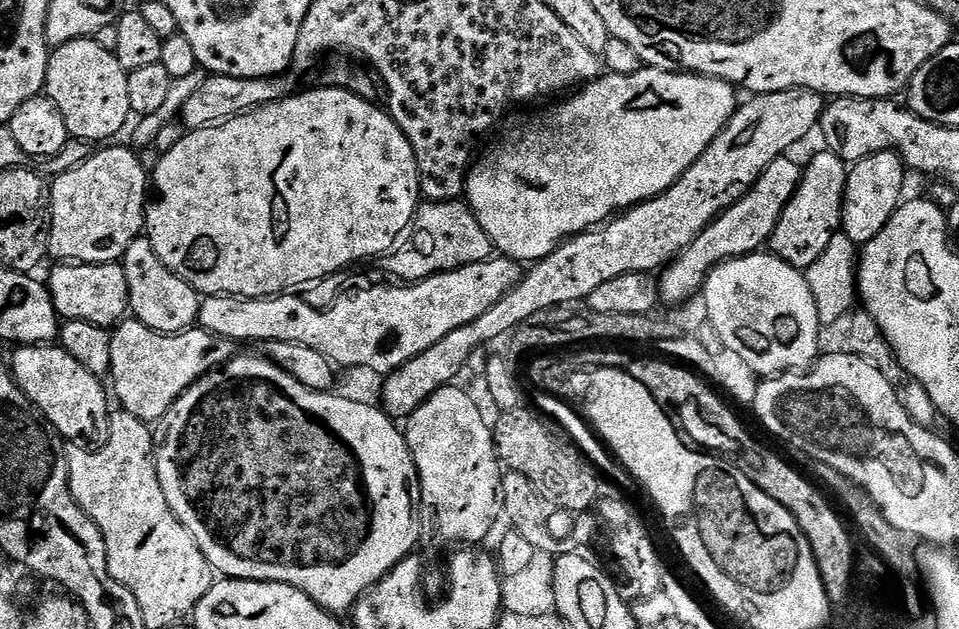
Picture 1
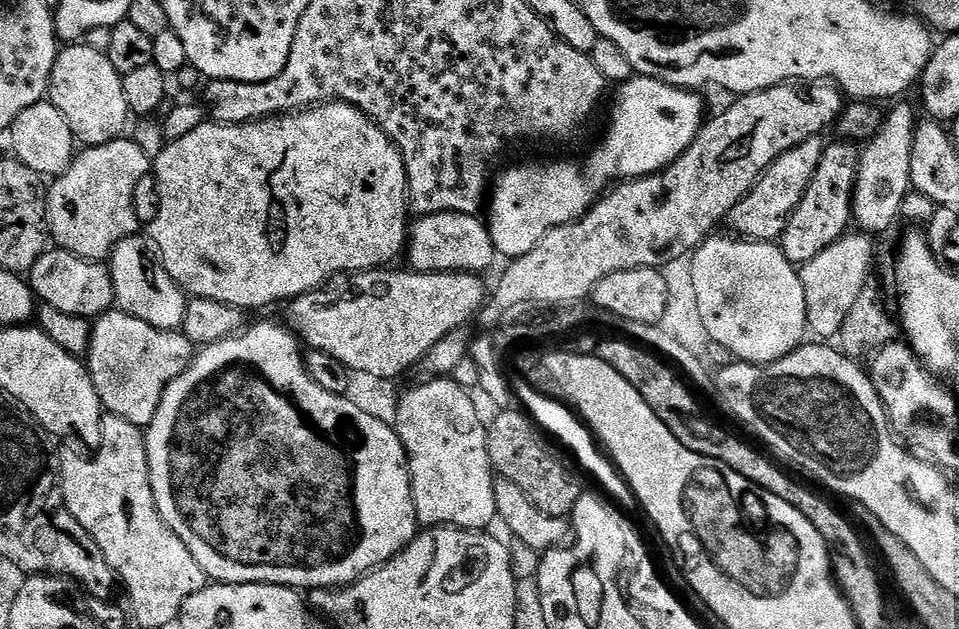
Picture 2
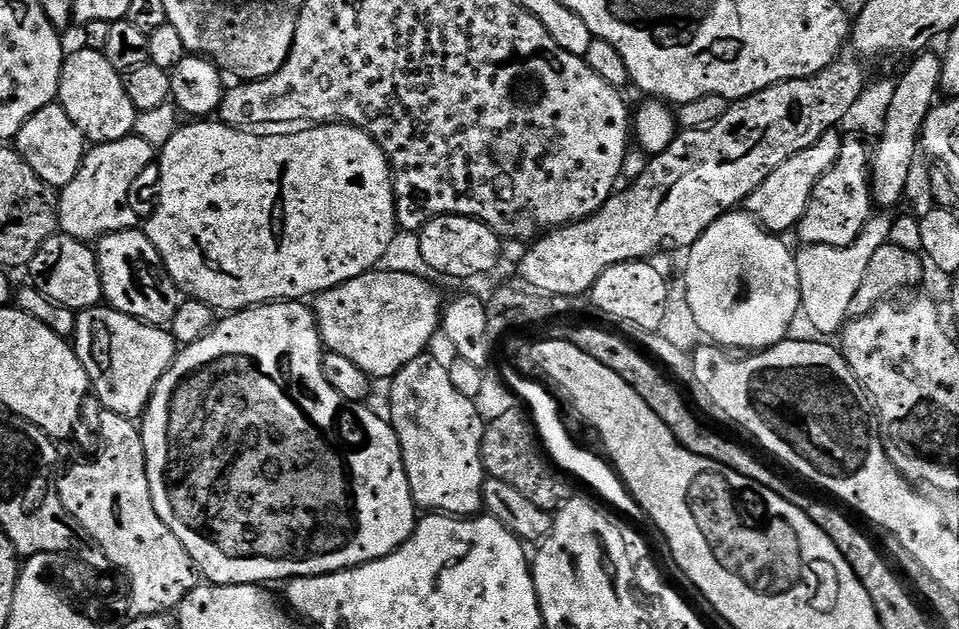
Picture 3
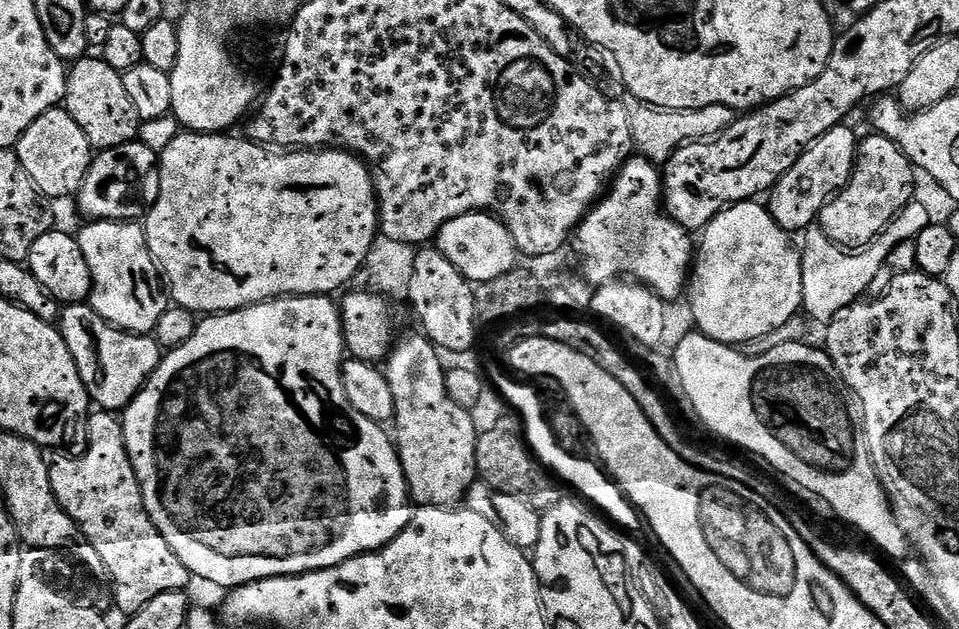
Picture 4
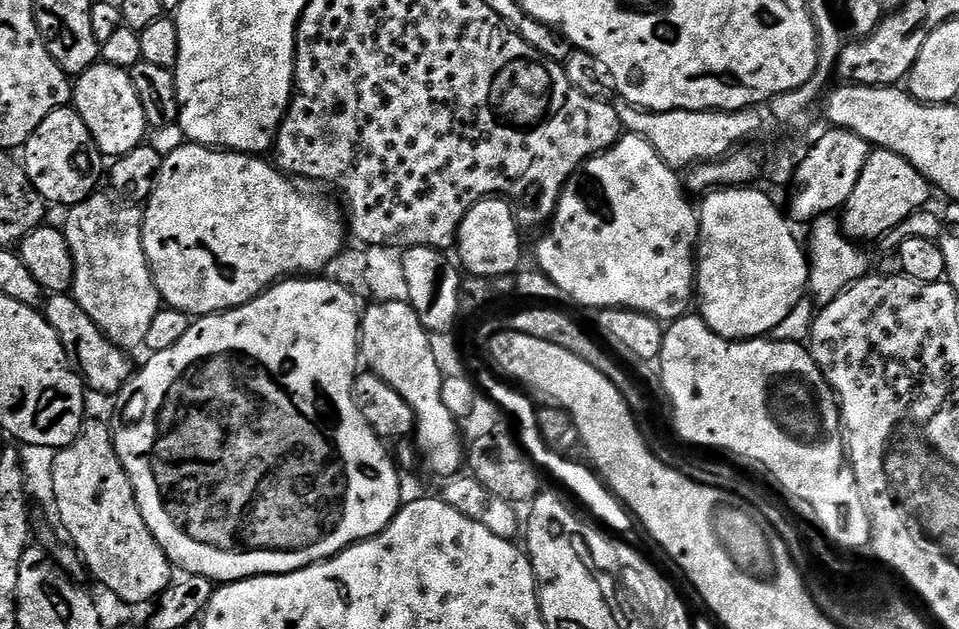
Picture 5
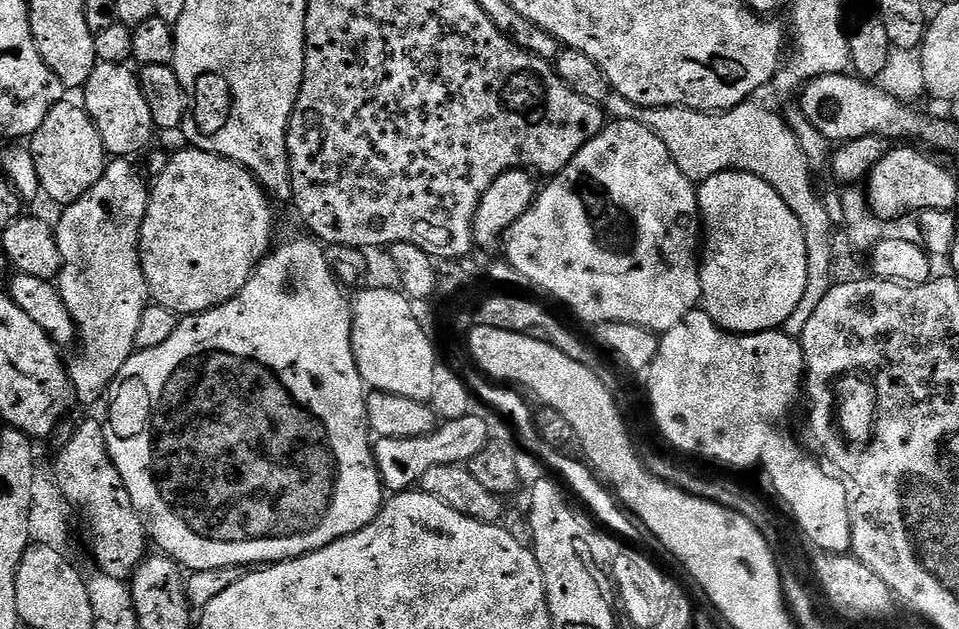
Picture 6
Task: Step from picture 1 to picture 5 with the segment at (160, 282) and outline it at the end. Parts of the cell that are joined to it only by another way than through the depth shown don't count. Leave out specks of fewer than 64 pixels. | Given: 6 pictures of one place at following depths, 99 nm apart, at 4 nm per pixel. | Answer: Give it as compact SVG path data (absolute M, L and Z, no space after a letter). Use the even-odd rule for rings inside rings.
M93 194L81 204L73 204L67 209L68 221L62 224L64 237L74 258L74 282L70 294L90 314L96 323L119 348L133 350L143 345L146 333L150 330L150 322L154 322L154 314L158 314L162 307L160 292L152 277L152 265L149 264L144 253L142 242L142 228L144 214L139 207L119 199L111 200L108 196Z

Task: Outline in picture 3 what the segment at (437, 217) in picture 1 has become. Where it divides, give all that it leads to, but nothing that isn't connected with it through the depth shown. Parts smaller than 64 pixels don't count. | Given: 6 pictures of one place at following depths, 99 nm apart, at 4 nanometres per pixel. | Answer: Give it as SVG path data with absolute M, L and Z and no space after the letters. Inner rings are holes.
M439 216L419 233L425 269L453 276L456 280L468 280L471 276L484 276L500 264L501 237L490 226L469 216Z

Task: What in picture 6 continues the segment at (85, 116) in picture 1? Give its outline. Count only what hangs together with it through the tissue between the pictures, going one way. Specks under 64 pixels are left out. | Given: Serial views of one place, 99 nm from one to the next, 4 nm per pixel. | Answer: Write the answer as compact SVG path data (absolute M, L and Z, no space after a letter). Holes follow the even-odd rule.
M97 63L94 74L85 82L82 89L82 106L90 114L98 134L102 134L105 153L112 158L136 158L136 155L147 153L154 140L154 125L150 118L150 106L146 106L146 94L142 94L139 75L131 72L128 64Z

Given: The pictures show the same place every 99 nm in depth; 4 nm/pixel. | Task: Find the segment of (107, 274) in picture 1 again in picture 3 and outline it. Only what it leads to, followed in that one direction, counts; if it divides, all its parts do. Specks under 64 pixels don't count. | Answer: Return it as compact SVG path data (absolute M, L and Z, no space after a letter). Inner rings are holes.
M63 234L50 237L27 264L27 272L32 279L29 280L31 287L46 294L50 302L58 302L58 306L71 308L77 314L97 307L104 300L99 259L95 251L83 240Z

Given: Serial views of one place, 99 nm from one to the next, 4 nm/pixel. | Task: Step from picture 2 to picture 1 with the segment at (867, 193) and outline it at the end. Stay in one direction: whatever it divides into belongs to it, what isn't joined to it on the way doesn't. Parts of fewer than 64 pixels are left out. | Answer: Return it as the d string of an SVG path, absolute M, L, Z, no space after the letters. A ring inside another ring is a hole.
M879 152L862 158L848 169L844 191L844 209L840 219L842 230L856 243L863 246L878 238L890 218L905 199L904 175L906 169L899 152Z

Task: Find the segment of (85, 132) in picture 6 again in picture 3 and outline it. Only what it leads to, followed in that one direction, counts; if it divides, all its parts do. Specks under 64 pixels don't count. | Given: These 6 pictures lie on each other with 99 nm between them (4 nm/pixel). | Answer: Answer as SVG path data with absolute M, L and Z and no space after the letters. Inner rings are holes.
M59 103L47 104L38 114L34 114L22 126L16 135L14 147L21 158L28 163L30 170L42 178L42 182L53 190L63 190L67 184L74 182L74 174L84 161L86 141L82 130L70 122L70 114Z

